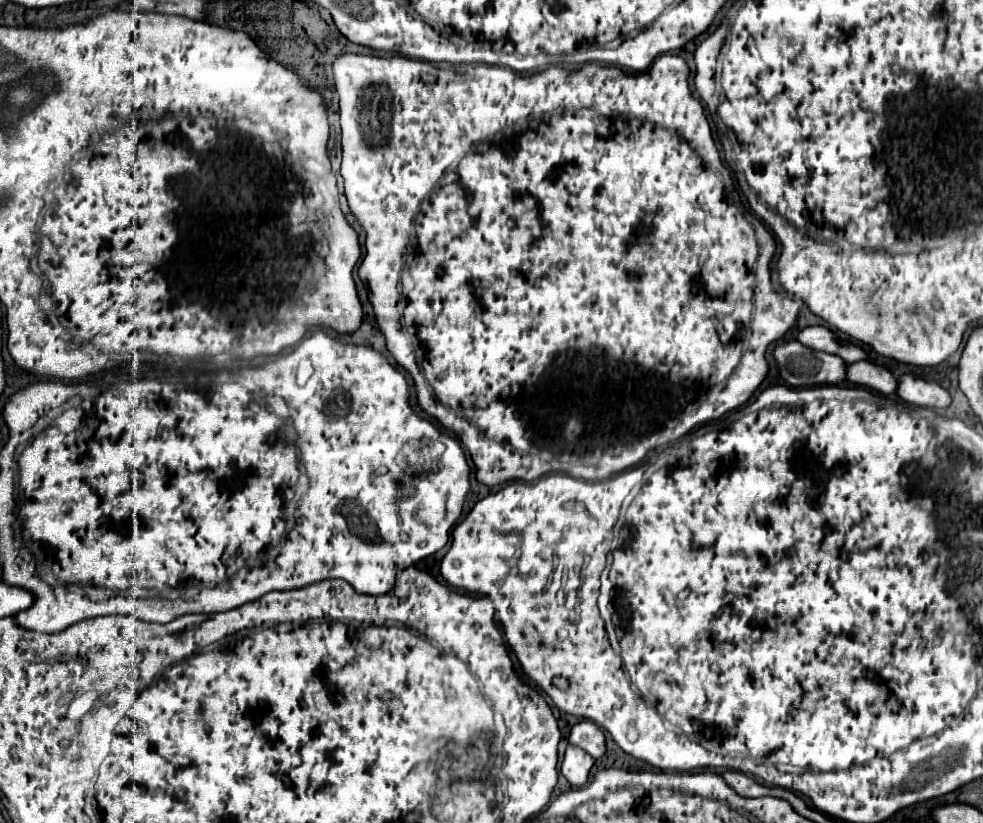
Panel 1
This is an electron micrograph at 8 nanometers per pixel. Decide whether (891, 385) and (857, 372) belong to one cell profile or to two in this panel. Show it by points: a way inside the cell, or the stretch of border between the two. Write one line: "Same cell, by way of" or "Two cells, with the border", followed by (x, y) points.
Same cell, by way of (873, 381)

